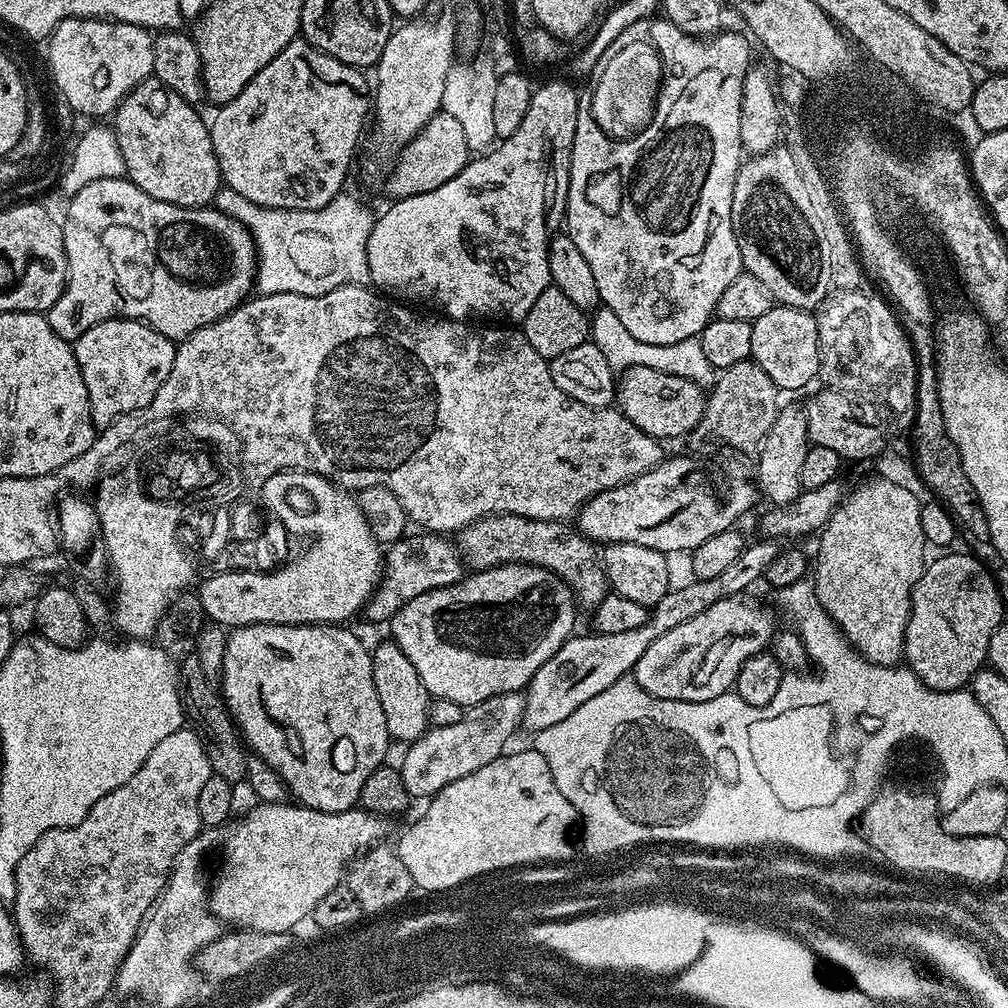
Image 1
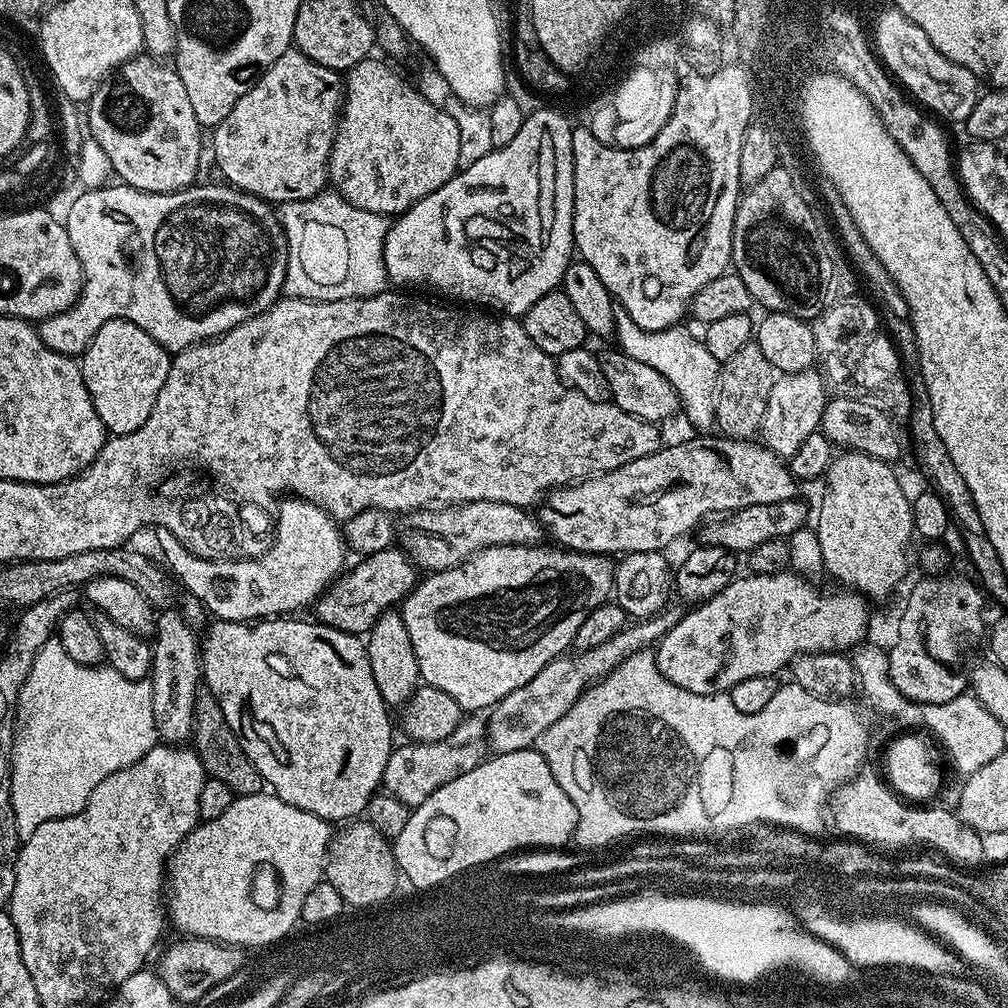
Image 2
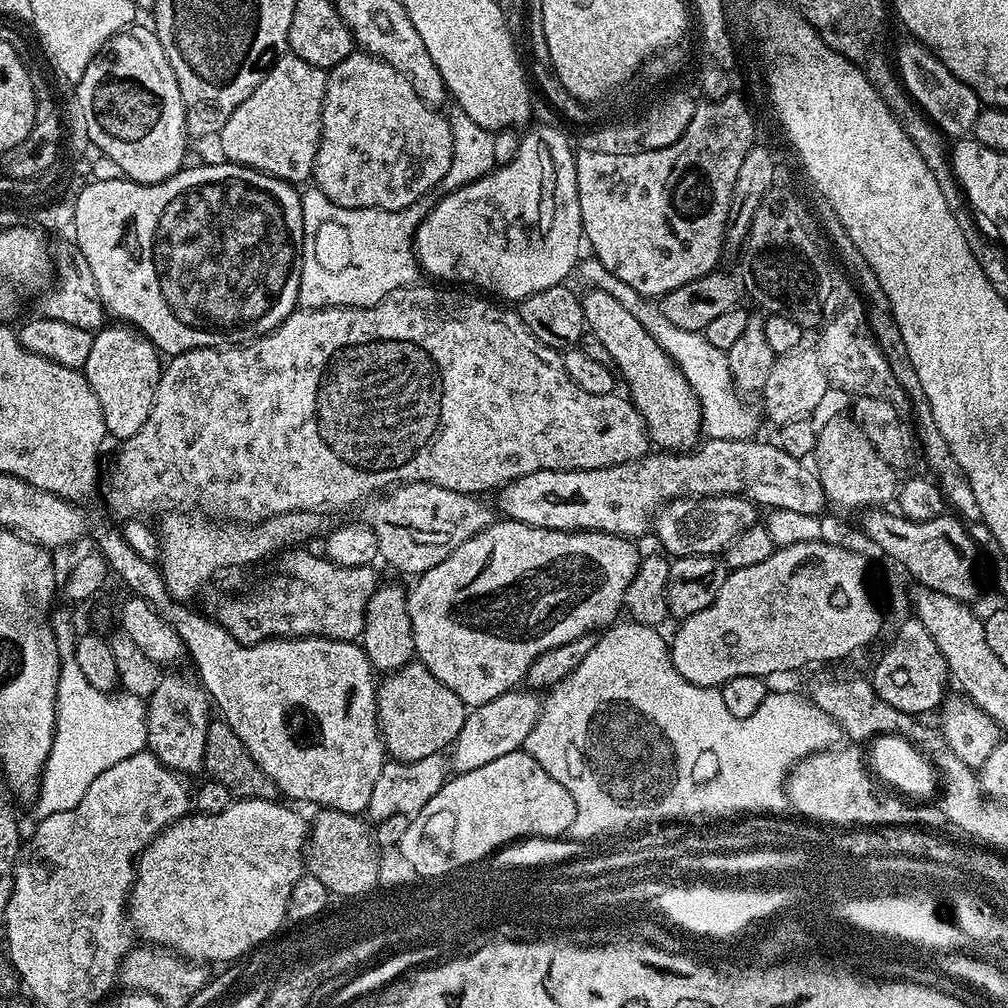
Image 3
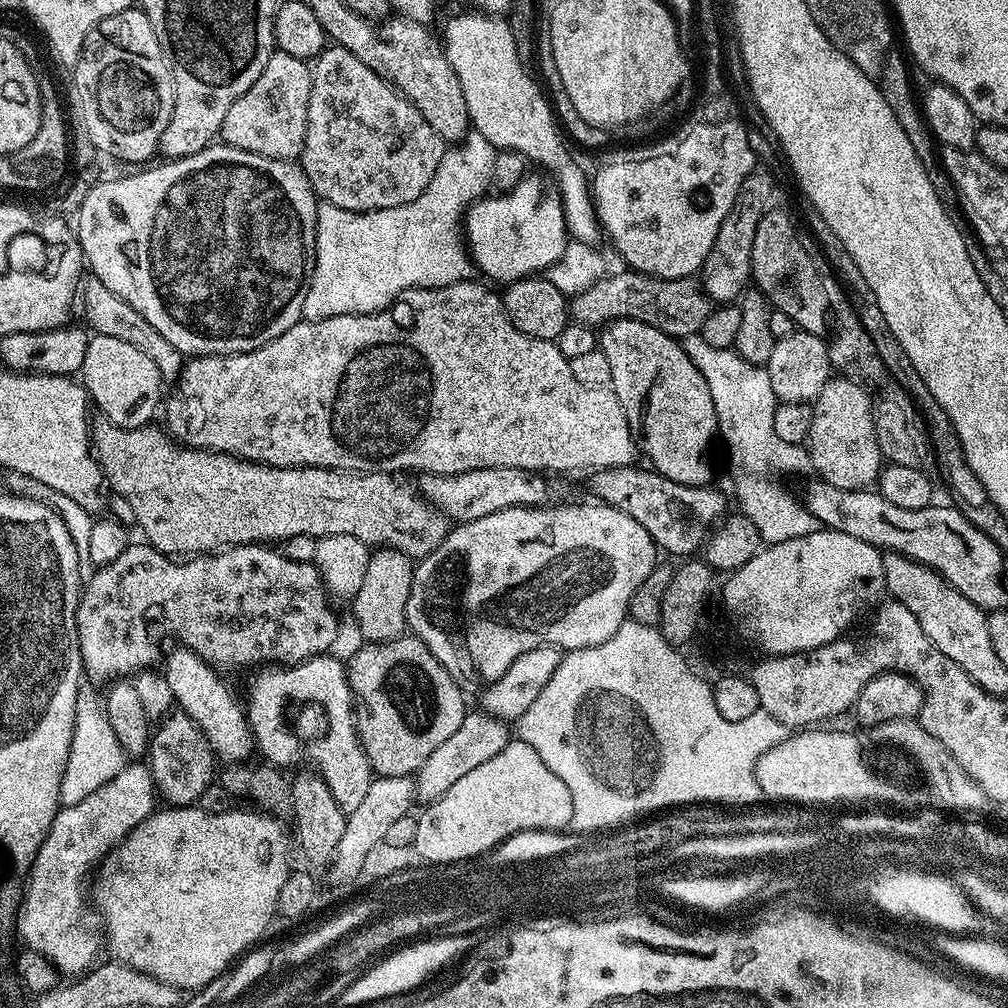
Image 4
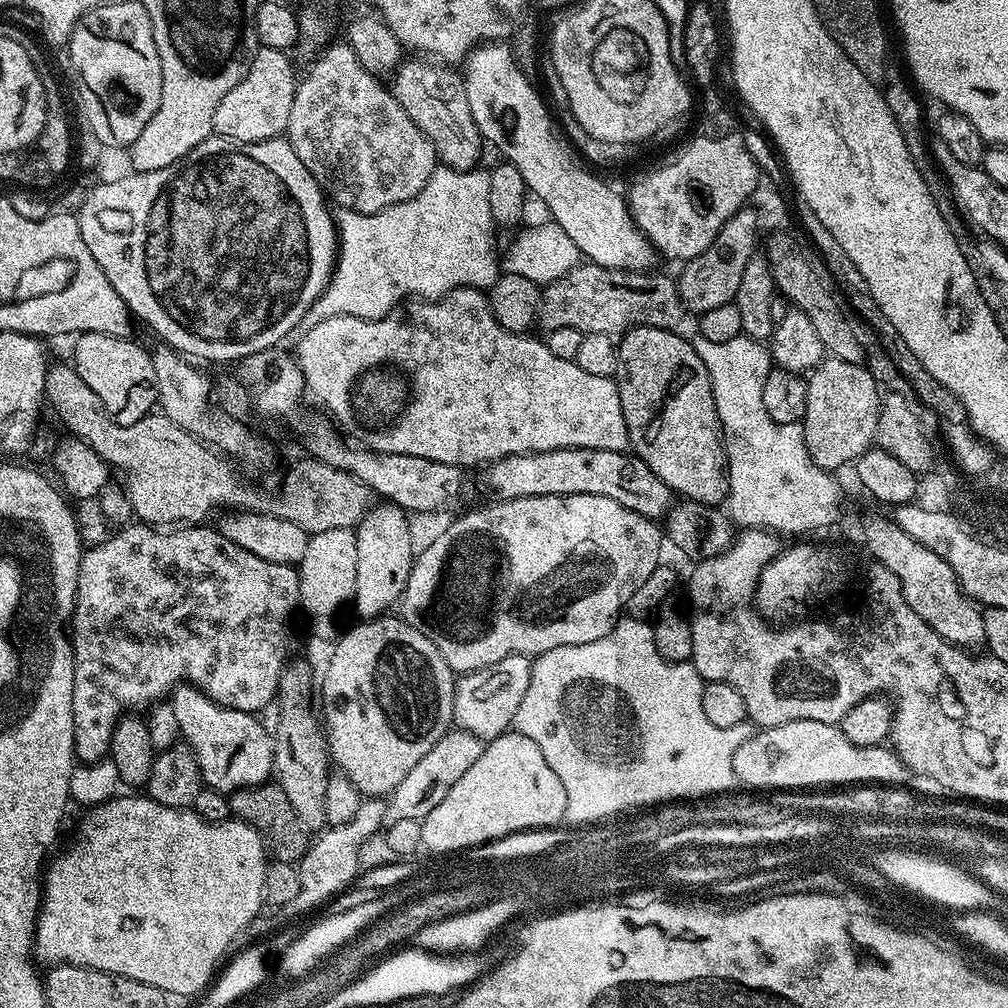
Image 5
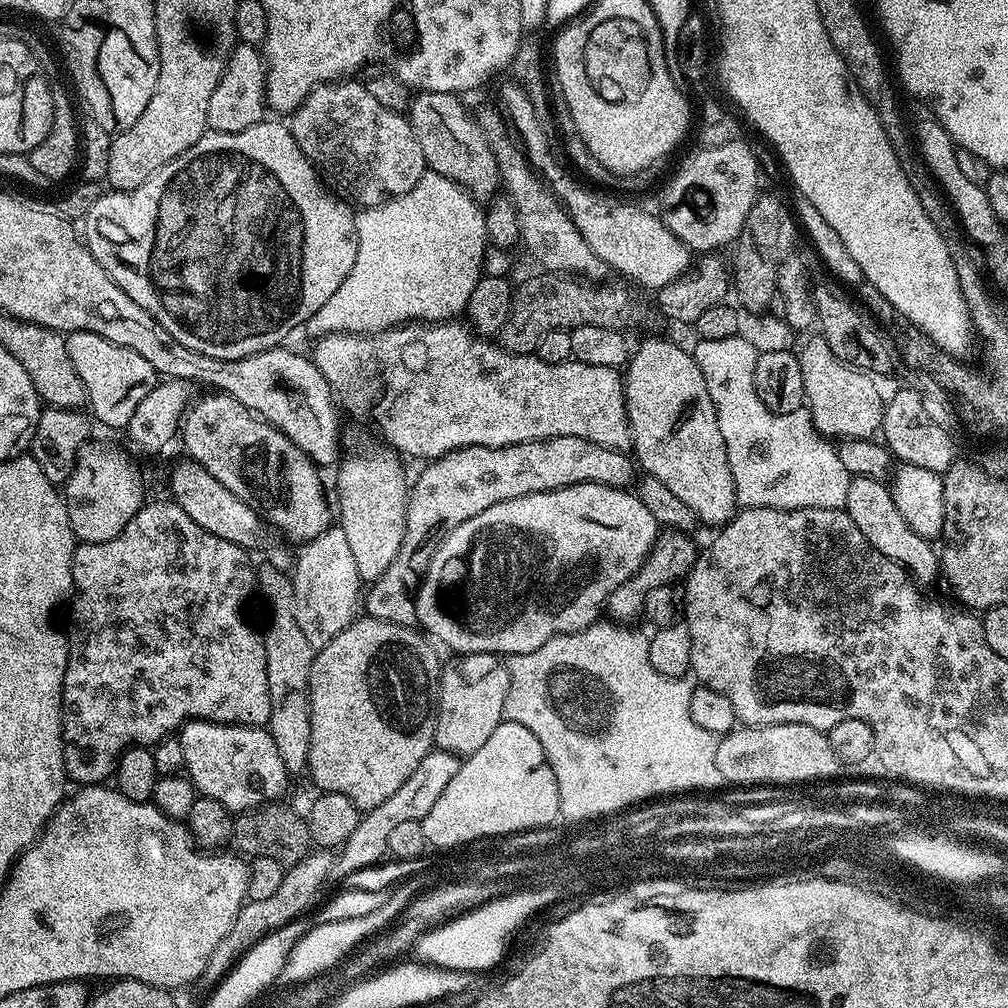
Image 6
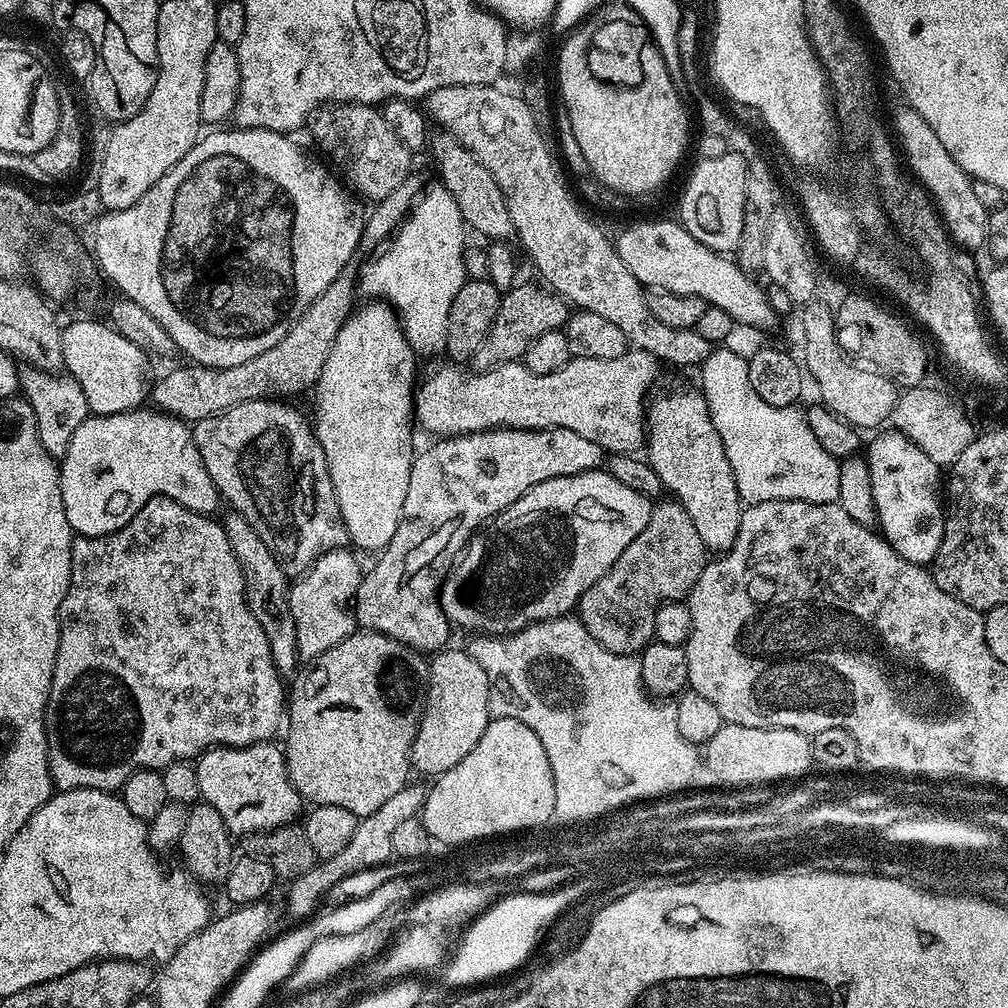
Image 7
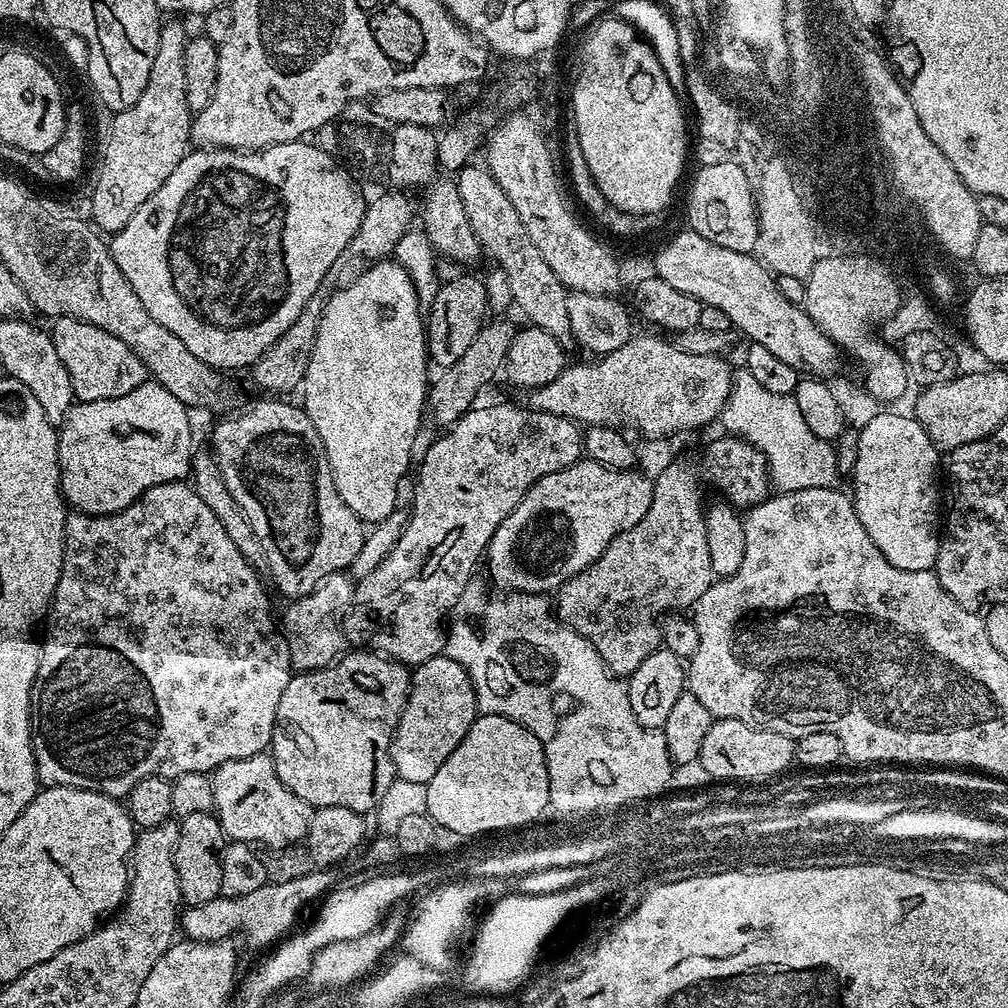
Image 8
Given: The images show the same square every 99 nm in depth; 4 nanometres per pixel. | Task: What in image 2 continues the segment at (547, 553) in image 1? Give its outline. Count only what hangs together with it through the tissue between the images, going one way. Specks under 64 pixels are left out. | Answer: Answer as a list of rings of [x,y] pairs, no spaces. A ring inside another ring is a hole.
[[[483,500],[433,506],[407,513],[401,520],[404,521],[398,524],[399,547],[403,548],[417,569],[428,574],[450,570],[490,546],[540,544],[546,536],[539,519],[529,509],[510,506],[506,502]]]

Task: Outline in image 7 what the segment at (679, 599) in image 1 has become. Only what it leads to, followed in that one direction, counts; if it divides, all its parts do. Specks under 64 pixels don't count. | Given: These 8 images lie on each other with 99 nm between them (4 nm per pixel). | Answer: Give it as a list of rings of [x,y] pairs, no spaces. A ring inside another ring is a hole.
[[[409,782],[404,785],[398,794],[393,794],[383,806],[378,806],[374,814],[357,819],[356,829],[350,842],[339,854],[334,854],[334,858],[320,860],[306,874],[302,874],[296,880],[287,885],[288,888],[288,908],[296,918],[308,918],[321,907],[327,892],[336,882],[347,878],[352,874],[358,874],[367,868],[377,868],[380,865],[389,863],[393,859],[394,853],[394,830],[398,827],[398,822],[406,822],[406,818],[417,818],[424,811],[424,797],[426,795],[425,785]]]

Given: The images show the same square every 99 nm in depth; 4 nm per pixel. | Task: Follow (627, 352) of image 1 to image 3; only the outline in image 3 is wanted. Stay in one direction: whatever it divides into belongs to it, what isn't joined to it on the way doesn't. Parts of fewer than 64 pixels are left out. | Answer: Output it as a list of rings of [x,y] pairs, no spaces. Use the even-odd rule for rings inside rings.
[[[641,311],[638,317],[645,331],[652,335],[654,342],[662,346],[662,350],[680,369],[680,373],[690,384],[690,390],[694,390],[700,403],[700,426],[703,435],[709,440],[753,439],[759,433],[756,431],[760,428],[761,417],[758,412],[756,417],[755,410],[740,401],[742,396],[731,378],[728,353],[718,350],[718,346],[710,346],[703,332],[678,330],[678,326],[666,322],[666,318],[657,311]]]

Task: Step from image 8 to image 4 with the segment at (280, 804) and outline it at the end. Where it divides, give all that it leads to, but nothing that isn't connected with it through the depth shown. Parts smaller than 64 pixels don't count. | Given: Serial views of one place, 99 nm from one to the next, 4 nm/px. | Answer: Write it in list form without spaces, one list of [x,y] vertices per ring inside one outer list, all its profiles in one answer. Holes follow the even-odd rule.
[[[176,646],[176,649],[163,661],[162,671],[166,682],[170,682],[170,690],[172,691],[173,701],[179,706],[181,711],[190,718],[194,718],[194,722],[202,730],[202,734],[206,734],[206,738],[210,742],[213,752],[224,762],[244,762],[249,759],[248,756],[254,752],[254,741],[252,738],[252,728],[248,725],[248,718],[245,709],[238,701],[232,697],[232,692],[226,685],[220,681],[221,673],[212,665],[206,663],[198,654],[194,654],[191,648]]]

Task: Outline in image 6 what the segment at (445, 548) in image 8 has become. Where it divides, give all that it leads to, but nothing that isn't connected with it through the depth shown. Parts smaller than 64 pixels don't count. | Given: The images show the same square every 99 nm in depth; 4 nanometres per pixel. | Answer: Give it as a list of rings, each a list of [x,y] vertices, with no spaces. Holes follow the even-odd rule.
[[[555,436],[549,440],[522,442],[514,446],[491,448],[470,446],[455,448],[450,454],[427,461],[420,477],[410,484],[406,534],[402,546],[390,562],[386,574],[382,574],[367,589],[362,600],[365,613],[382,622],[395,624],[417,623],[416,593],[436,545],[450,530],[462,526],[474,514],[490,510],[498,502],[510,498],[522,498],[526,494],[553,492],[575,484],[601,484],[611,488],[627,489],[637,479],[638,468],[628,452],[610,450],[598,446],[598,442],[586,442],[586,438]]]

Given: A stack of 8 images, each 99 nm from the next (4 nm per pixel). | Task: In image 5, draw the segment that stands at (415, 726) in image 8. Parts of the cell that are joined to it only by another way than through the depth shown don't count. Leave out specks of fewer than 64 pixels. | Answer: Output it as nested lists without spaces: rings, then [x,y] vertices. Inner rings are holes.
[[[507,656],[502,658],[502,662],[463,673],[456,680],[454,690],[452,718],[455,727],[485,742],[509,731],[518,714],[518,706],[522,704],[522,697],[526,694],[526,686],[530,686],[531,673],[532,660],[526,656]]]

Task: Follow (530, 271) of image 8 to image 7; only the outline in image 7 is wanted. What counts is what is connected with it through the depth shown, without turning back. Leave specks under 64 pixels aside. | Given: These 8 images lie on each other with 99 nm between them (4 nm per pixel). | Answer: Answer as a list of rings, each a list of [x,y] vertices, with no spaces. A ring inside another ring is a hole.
[[[440,130],[431,137],[430,149],[432,156],[436,159],[436,168],[440,171],[438,176],[439,183],[444,185],[446,190],[458,202],[458,210],[462,210],[462,218],[469,229],[472,228],[482,235],[488,236],[489,241],[502,240],[507,241],[513,235],[512,219],[510,210],[506,210],[506,198],[502,190],[498,190],[498,182],[494,182],[494,174],[474,158],[458,138],[454,138],[449,132]]]

